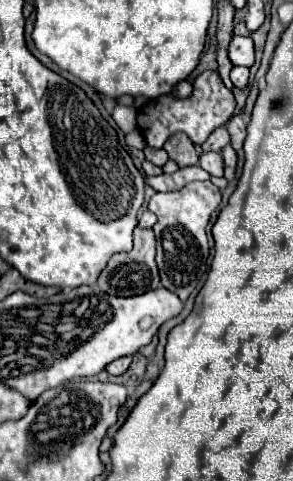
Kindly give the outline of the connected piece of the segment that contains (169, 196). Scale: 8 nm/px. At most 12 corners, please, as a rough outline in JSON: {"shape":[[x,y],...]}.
{"shape":[[213,182],[155,192],[161,284],[183,302],[207,274]]}

